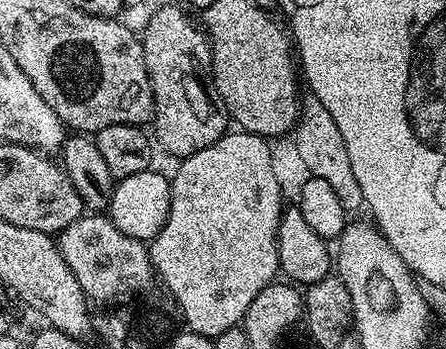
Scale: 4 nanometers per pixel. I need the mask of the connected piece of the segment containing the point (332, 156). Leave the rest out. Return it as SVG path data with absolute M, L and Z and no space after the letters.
M309 95L302 100L299 122L293 131L294 137L297 155L307 169L306 172L329 183L340 198L341 207L345 207L347 212L355 213L355 210L361 209L364 206L361 185L354 178L353 167L349 163L349 151L345 148L345 139L342 138L333 115L325 111L324 105L316 97Z

